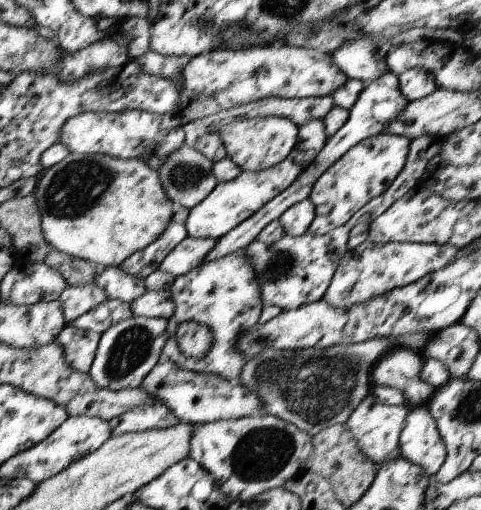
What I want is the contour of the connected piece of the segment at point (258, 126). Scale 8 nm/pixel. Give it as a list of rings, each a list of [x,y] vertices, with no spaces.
[[[278,116],[257,117],[238,120],[220,130],[227,157],[241,171],[257,172],[278,165],[294,149],[299,127],[288,118]]]

